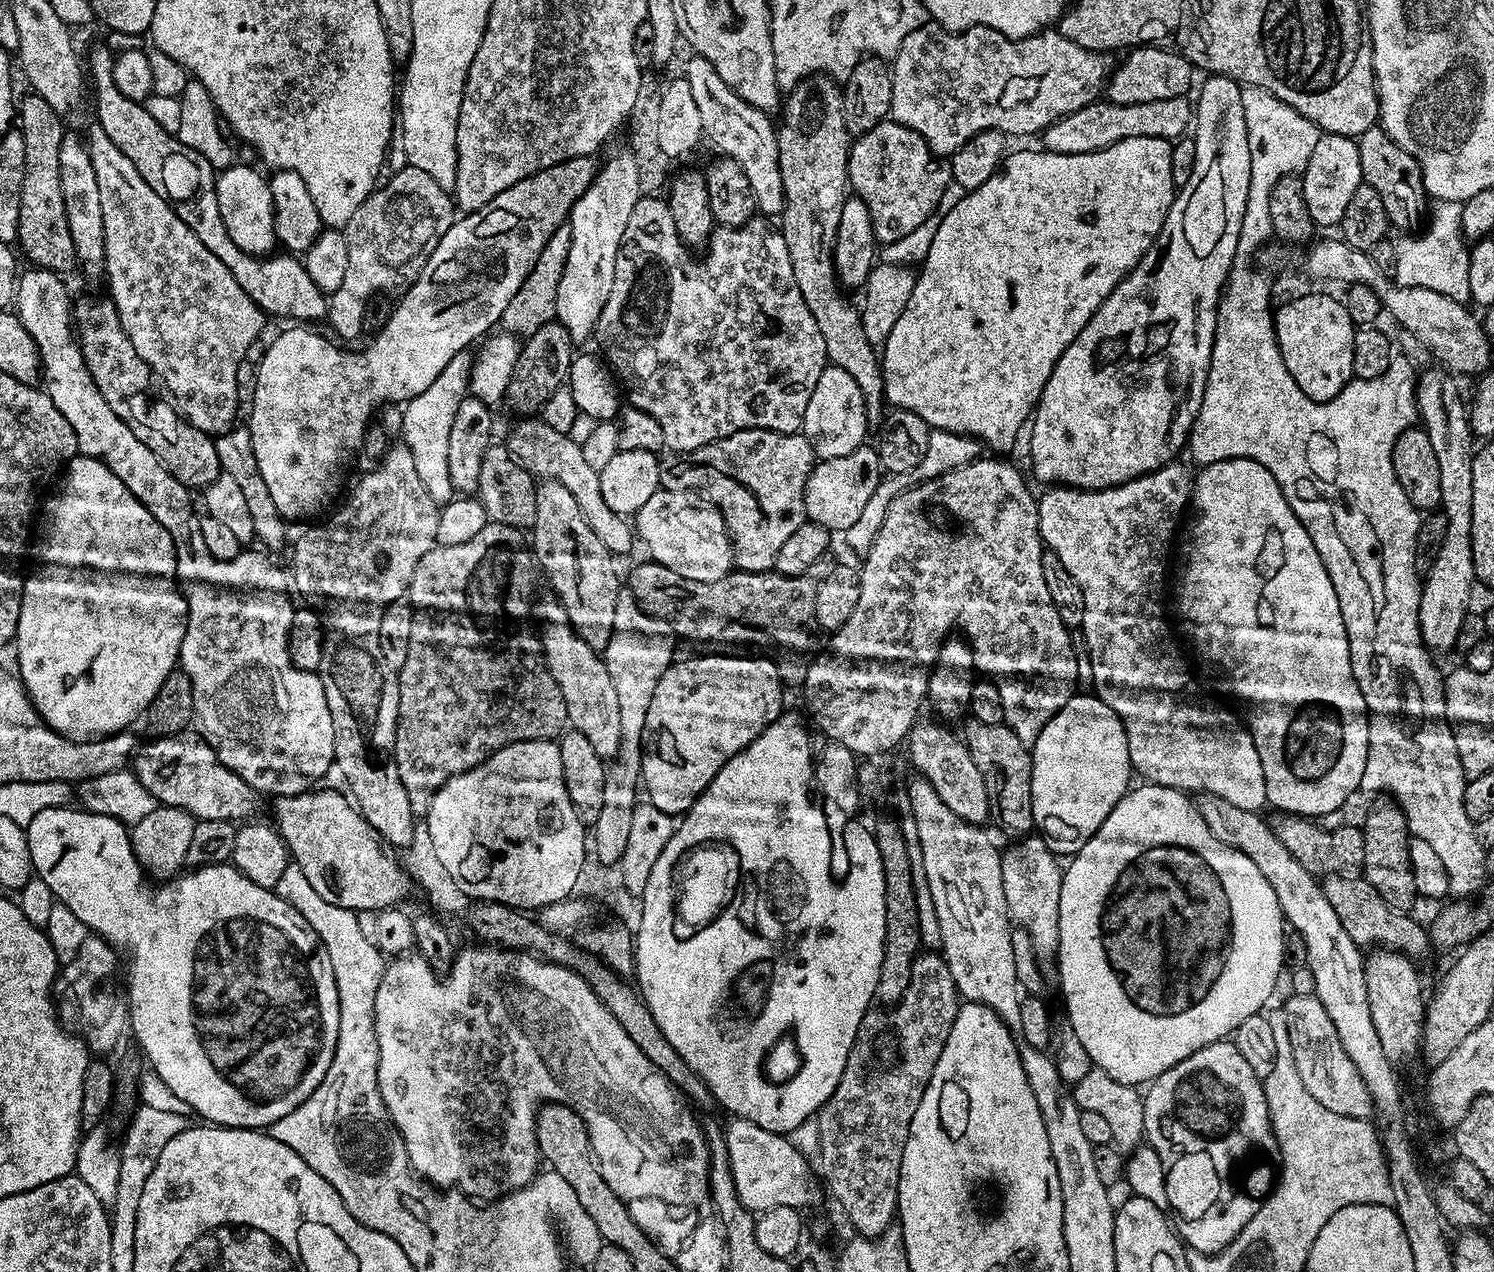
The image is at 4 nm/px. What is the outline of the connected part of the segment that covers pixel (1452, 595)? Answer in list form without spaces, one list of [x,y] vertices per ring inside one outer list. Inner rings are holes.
[[[1431,367],[1421,371],[1416,381],[1416,410],[1426,438],[1430,438],[1430,447],[1438,457],[1442,485],[1439,511],[1446,518],[1446,539],[1420,585],[1418,622],[1425,646],[1429,652],[1439,654],[1455,649],[1458,629],[1462,626],[1462,618],[1469,614],[1468,603],[1476,584],[1474,554],[1470,550],[1470,522],[1474,519],[1474,454],[1478,444],[1468,421],[1469,405],[1460,397],[1460,388],[1452,381],[1455,379],[1443,367]]]

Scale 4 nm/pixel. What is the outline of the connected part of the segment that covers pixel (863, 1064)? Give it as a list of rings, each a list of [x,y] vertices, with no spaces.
[[[924,950],[921,951],[920,955],[916,957],[914,966],[912,967],[912,973],[910,974],[910,984],[906,987],[906,992],[902,994],[902,998],[896,1004],[885,1007],[884,1012],[876,1012],[877,1010],[869,1010],[868,1013],[862,1018],[862,1022],[858,1026],[858,1034],[854,1038],[854,1046],[850,1050],[850,1058],[846,1058],[846,1070],[842,1070],[842,1078],[838,1078],[838,1086],[834,1090],[834,1094],[830,1094],[830,1098],[825,1102],[820,1108],[818,1113],[818,1121],[820,1120],[820,1168],[818,1164],[818,1172],[822,1177],[823,1185],[827,1188],[830,1193],[832,1191],[831,1199],[842,1204],[843,1209],[850,1216],[850,1222],[853,1223],[855,1231],[859,1233],[861,1237],[879,1237],[887,1232],[888,1229],[893,1227],[894,1221],[897,1219],[897,1204],[899,1202],[899,1172],[902,1166],[902,1154],[903,1148],[906,1146],[907,1135],[910,1134],[911,1119],[914,1118],[914,1112],[918,1109],[918,1104],[922,1101],[922,1096],[927,1088],[927,1084],[930,1082],[932,1073],[934,1073],[934,1066],[937,1065],[939,1058],[942,1055],[942,1050],[946,1044],[946,1040],[950,1035],[950,1026],[954,1026],[954,1018],[956,1017],[956,1011],[959,1010],[962,1000],[957,993],[957,988],[955,986],[954,978],[951,977],[950,967],[947,966],[947,962],[944,961],[943,955],[936,950]]]

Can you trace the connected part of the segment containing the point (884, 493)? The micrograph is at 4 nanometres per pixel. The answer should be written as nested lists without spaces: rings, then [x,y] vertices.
[[[941,428],[930,431],[930,442],[926,442],[926,454],[922,454],[922,462],[918,462],[918,466],[914,466],[914,470],[898,472],[881,479],[876,492],[870,495],[868,503],[863,507],[862,514],[859,515],[854,526],[850,526],[849,529],[842,532],[842,538],[857,552],[857,557],[867,556],[870,546],[874,546],[874,540],[878,538],[878,530],[882,530],[882,522],[886,522],[887,508],[898,493],[903,492],[906,488],[913,488],[924,480],[933,480],[942,474],[953,472],[970,462],[981,459],[980,448],[982,449],[981,441],[975,440],[972,436],[947,432]]]

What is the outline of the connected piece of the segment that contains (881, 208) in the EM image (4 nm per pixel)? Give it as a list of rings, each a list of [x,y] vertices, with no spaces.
[[[889,118],[874,126],[874,130],[851,141],[848,150],[848,183],[851,191],[860,196],[862,202],[866,202],[866,210],[870,210],[870,222],[874,222],[877,241],[886,245],[898,242],[898,238],[918,230],[922,222],[937,215],[938,202],[942,202],[942,194],[946,194],[946,186],[953,183],[953,177],[945,161],[932,155],[928,143],[919,134]]]

